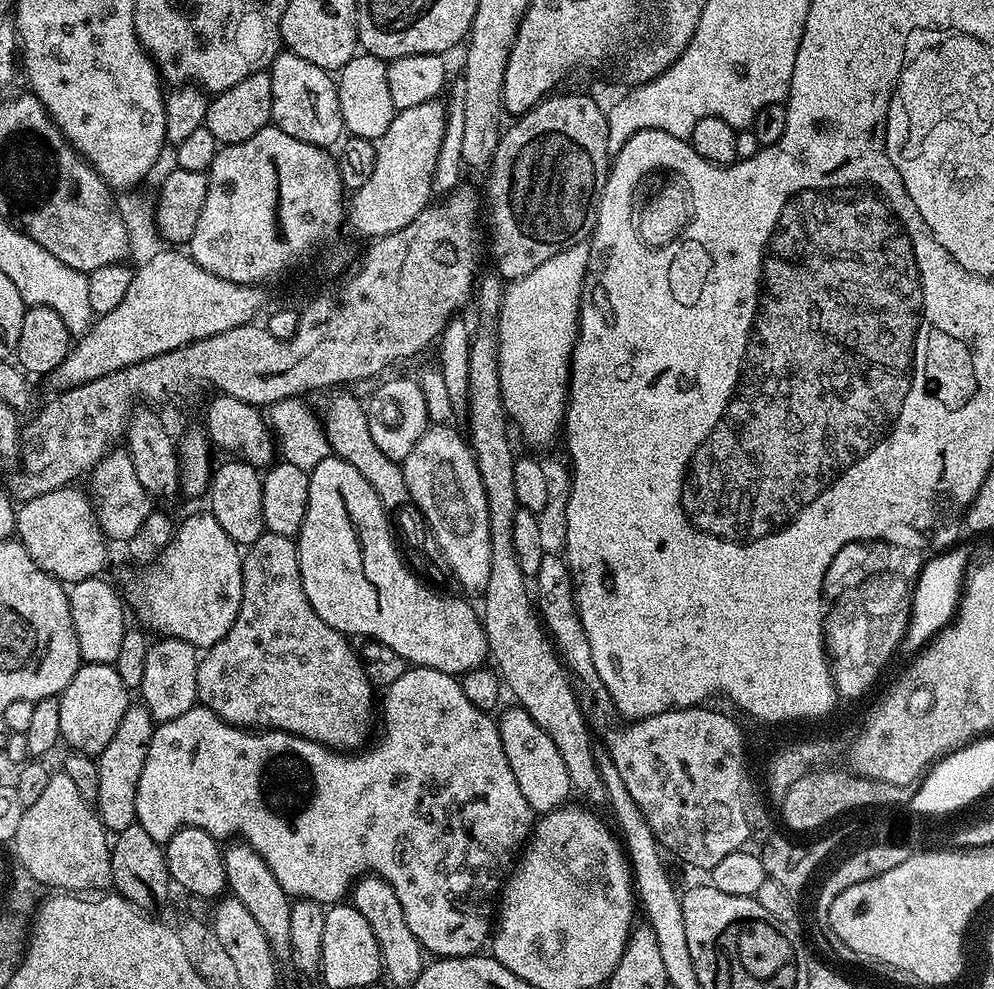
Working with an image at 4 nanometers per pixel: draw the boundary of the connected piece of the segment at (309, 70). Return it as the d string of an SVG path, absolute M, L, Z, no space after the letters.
M287 50L276 53L270 71L272 73L271 123L275 127L302 142L317 144L322 149L327 149L328 144L335 145L345 135L342 110L338 106L336 80L329 73L323 68L314 66L314 62L306 62L306 58L298 58L298 54Z

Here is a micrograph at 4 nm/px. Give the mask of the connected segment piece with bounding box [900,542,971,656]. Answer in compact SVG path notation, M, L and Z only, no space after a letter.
M962 542L935 555L925 563L912 592L910 621L900 647L903 653L906 652L908 656L916 655L955 616L971 565L969 562L970 550Z

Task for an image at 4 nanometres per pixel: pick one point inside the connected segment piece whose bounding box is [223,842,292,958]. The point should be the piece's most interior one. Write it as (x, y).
(249, 879)

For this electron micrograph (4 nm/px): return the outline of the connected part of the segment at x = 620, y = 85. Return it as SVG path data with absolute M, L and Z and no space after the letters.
M608 56L602 62L581 62L581 64L572 64L572 68L568 68L568 72L564 72L564 76L560 76L560 80L556 80L556 84L552 84L548 88L544 88L541 96L536 96L535 102L528 104L528 108L520 108L520 112L515 110L506 111L508 107L508 96L504 96L504 83L508 80L508 71L504 69L505 77L500 81L500 97L503 103L504 111L500 115L500 131L497 133L498 145L504 141L504 137L512 132L519 124L523 124L532 113L543 108L544 104L549 104L553 100L566 99L582 99L588 100L589 103L596 105L603 116L607 116L611 111L615 111L618 107L617 102L627 100L628 96L632 96L633 92L638 92L641 88L651 87L653 81L651 76L645 80L632 80L632 76L628 76L628 72L624 72L624 68L620 68L620 64L616 64L616 56Z

